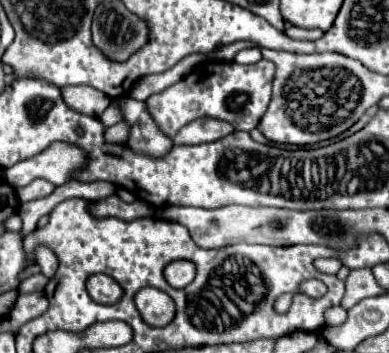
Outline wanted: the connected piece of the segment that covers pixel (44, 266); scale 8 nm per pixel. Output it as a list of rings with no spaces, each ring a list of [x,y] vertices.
[[[37,246],[35,248],[35,260],[37,260],[37,264],[41,266],[41,272],[47,278],[51,278],[55,274],[59,260],[57,260],[57,256],[53,254],[53,250],[49,246]]]

